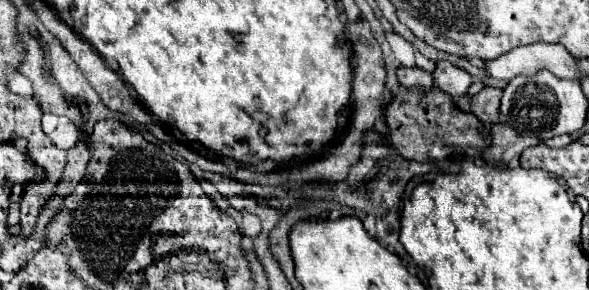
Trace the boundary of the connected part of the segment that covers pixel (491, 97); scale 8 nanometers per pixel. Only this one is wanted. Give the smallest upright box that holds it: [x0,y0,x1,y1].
[456,86,502,124]

